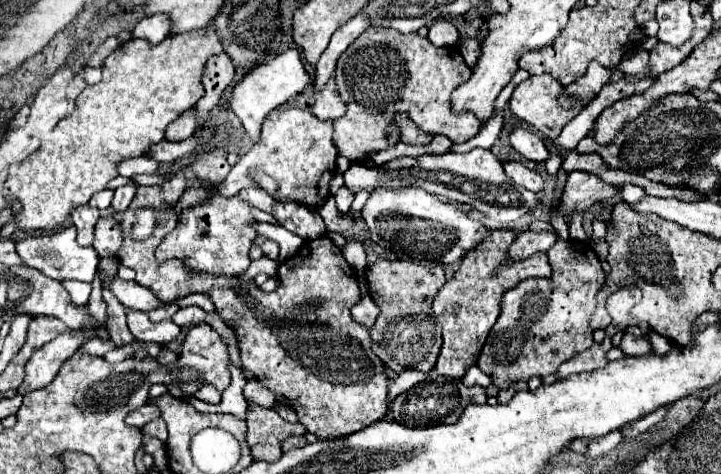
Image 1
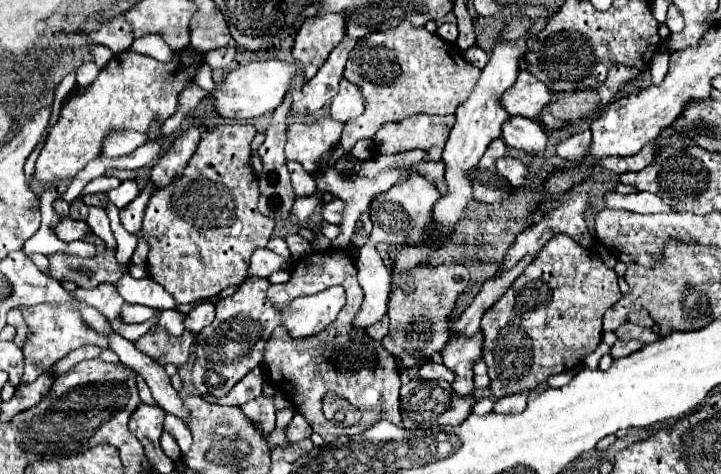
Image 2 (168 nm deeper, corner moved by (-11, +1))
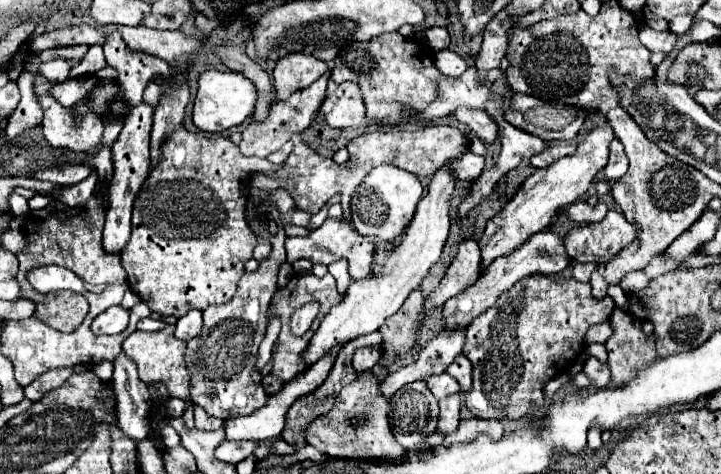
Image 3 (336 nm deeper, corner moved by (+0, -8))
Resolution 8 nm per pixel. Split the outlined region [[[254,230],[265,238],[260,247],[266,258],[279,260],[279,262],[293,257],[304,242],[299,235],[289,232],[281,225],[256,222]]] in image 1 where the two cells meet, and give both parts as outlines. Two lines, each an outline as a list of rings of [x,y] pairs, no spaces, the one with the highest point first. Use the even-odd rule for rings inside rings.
[[[256,222],[254,223],[254,230],[265,239],[275,241],[275,243],[278,244],[280,247],[279,262],[283,262],[293,257],[304,242],[299,235],[289,232],[289,230],[286,230],[281,225],[276,226],[269,223]]]
[[[265,239],[263,243],[260,245],[263,254],[266,258],[272,260],[279,260],[280,257],[280,247],[275,241],[269,241],[269,239]]]

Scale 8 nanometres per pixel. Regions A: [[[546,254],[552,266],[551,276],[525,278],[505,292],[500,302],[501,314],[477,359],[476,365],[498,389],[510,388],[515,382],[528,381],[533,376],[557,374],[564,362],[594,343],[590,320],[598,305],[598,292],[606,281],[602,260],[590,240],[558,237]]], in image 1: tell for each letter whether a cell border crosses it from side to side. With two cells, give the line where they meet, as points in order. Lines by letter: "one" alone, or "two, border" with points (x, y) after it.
A: one

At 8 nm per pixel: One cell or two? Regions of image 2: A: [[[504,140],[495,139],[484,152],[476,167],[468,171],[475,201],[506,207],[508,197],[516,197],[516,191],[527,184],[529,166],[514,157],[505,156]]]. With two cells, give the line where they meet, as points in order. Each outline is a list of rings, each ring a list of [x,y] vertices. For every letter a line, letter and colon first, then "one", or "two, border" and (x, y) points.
A: two, border (505, 156), (502, 156), (495, 163), (495, 167), (516, 190)

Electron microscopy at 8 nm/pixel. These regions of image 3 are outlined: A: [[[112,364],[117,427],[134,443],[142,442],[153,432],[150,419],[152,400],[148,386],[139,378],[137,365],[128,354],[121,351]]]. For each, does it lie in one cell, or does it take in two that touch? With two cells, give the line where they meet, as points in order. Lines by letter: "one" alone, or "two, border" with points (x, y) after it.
A: one

